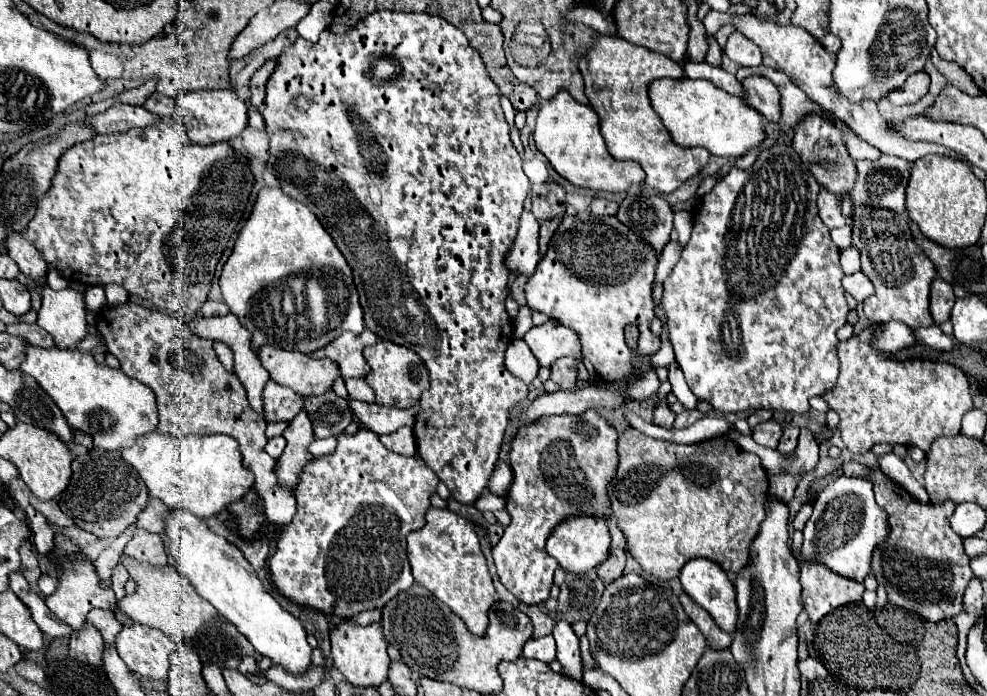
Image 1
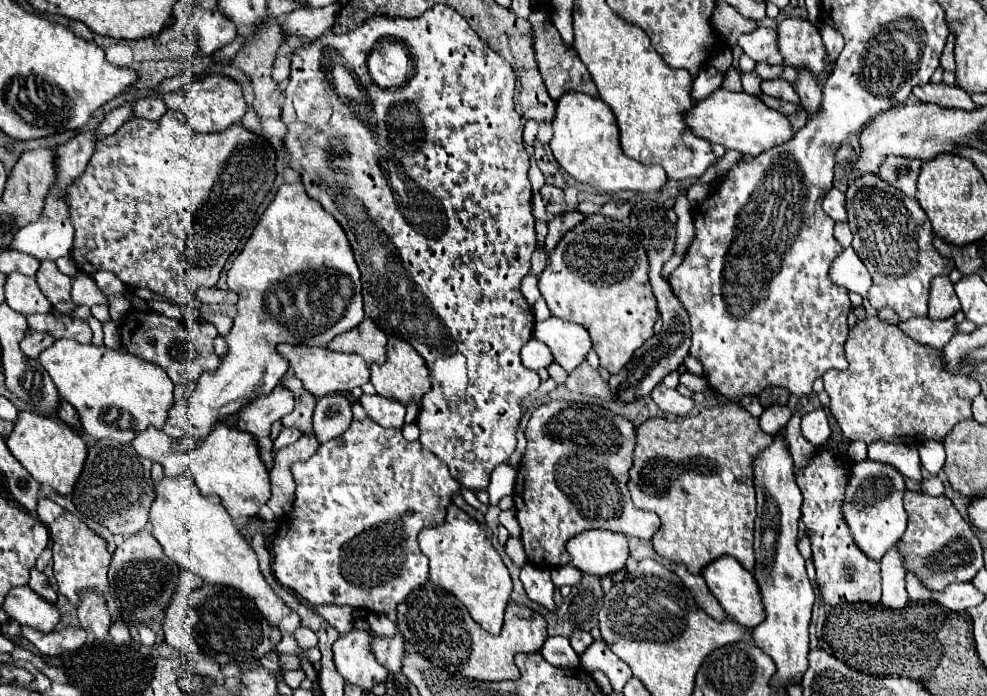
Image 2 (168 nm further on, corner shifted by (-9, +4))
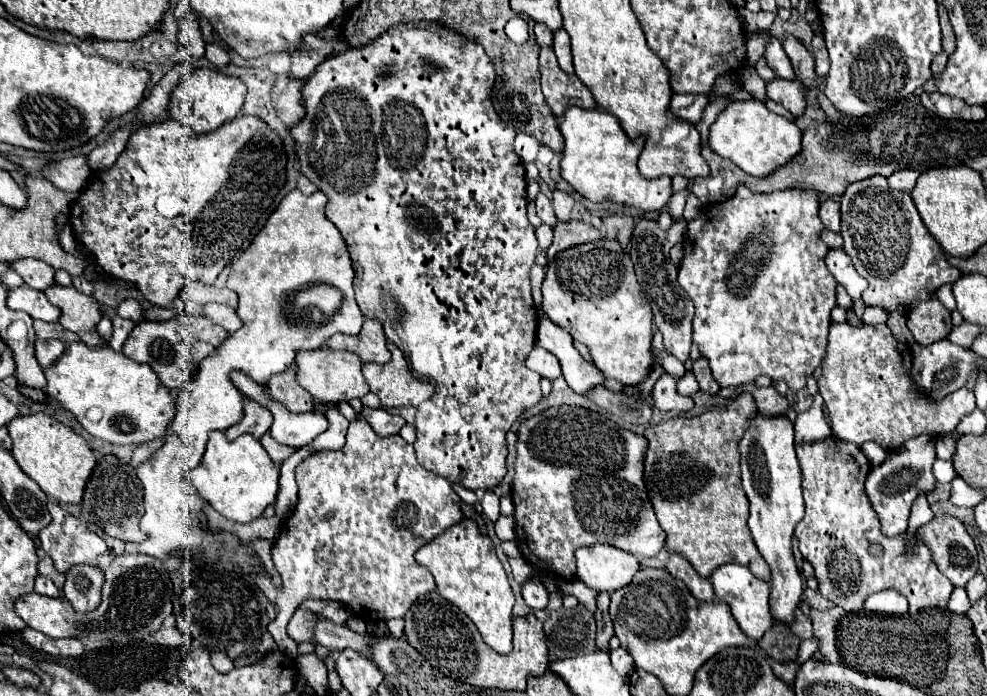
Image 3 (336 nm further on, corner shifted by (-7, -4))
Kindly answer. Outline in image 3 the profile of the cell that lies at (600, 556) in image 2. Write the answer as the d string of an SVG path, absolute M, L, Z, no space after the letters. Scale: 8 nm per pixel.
M594 544L590 548L576 550L576 578L596 592L614 592L632 582L632 576L640 570L636 556L616 550L612 546Z

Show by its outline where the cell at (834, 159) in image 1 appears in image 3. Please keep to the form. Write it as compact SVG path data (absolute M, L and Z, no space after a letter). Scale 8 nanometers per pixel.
M786 36L784 52L788 54L788 58L792 62L796 78L804 84L806 90L810 90L816 84L816 72L814 72L814 58L812 58L812 54L794 36Z

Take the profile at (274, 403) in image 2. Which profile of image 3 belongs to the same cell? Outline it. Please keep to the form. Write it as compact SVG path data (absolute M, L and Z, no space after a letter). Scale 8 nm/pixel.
M244 402L244 418L236 426L230 426L226 430L228 440L236 440L242 434L252 434L254 438L262 438L264 432L270 430L270 422L274 422L274 416L264 406L258 406L258 402Z

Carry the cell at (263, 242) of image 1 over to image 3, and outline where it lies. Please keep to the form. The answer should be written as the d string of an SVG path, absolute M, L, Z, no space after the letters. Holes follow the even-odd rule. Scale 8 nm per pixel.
M292 190L268 218L266 226L256 234L248 250L232 264L226 286L238 294L236 312L242 320L242 328L230 334L210 358L200 362L191 386L184 386L183 394L177 396L177 412L166 430L164 446L154 452L148 462L136 468L144 486L145 514L140 528L147 538L140 546L134 546L134 550L166 560L182 556L184 548L198 548L204 542L208 534L208 518L204 514L206 500L196 494L188 472L202 462L208 434L212 430L224 432L242 420L244 398L234 382L230 382L230 374L234 370L244 372L266 388L272 374L288 370L294 364L296 350L322 348L336 332L360 332L364 318L352 290L352 260L340 230L324 214L326 202L328 198L320 190L310 196L304 196L300 190ZM318 282L332 284L342 290L342 308L334 316L322 316L314 308L290 314L288 298L296 290L304 290Z

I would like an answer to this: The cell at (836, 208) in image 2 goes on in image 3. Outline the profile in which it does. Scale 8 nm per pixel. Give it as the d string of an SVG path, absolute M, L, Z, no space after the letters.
M824 198L822 206L820 206L820 218L828 230L840 232L840 204L838 204L838 200Z

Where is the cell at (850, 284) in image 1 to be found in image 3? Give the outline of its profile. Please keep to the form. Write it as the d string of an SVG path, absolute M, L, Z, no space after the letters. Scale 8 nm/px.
M838 248L838 250L830 250L826 256L826 266L830 270L830 274L838 280L838 284L842 284L846 288L846 292L852 296L852 300L862 298L862 292L866 290L868 282L854 270L854 264L850 262L850 256Z

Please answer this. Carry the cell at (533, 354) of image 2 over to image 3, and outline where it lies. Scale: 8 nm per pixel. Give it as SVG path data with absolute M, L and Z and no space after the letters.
M534 346L532 352L528 354L526 368L538 372L542 378L548 378L548 380L554 380L554 378L558 378L562 374L556 356L550 354L548 350L540 348L540 346Z

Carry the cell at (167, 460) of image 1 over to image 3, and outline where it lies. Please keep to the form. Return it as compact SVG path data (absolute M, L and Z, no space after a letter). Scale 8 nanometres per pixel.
M214 432L208 440L200 466L188 478L198 494L224 518L238 524L248 524L262 516L264 508L276 500L278 476L280 474L274 468L274 462L254 436L244 434L236 440L228 440L224 432Z

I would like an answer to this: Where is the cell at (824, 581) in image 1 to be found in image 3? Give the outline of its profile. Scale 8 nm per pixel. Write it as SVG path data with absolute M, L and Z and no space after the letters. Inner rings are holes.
M826 438L824 442L796 444L796 456L802 472L806 514L794 534L804 560L814 568L820 594L848 612L858 612L870 594L894 588L904 594L910 614L918 613L920 608L946 610L954 586L934 566L930 550L922 542L914 542L912 554L904 556L904 534L886 538L880 532L878 516L864 494L870 464L862 450L850 442ZM872 542L882 546L882 556L870 554Z

